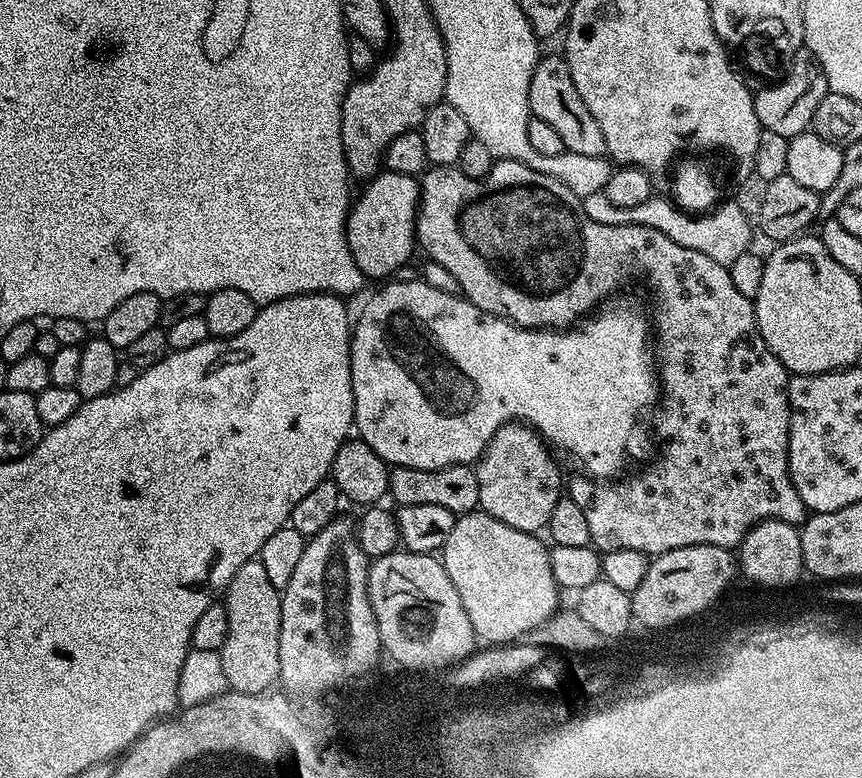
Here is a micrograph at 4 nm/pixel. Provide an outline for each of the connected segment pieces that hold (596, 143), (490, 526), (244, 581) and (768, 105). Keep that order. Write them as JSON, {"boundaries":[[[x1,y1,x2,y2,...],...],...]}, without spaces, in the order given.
{"boundaries":[[[545,55,537,60,536,69,530,78,530,98,528,99,529,113,535,119,549,123,557,134,562,137,565,149,574,154,590,154,591,156,604,156,608,151,606,138,602,126,594,118,578,94,578,86,571,77,570,66,563,55]],[[482,510,457,515,454,530,450,530,450,538,446,538,442,549,442,563,450,582,454,582,454,590,458,590,458,598,462,598,462,606,466,606,466,614,470,614,470,626,474,626,481,641,488,640,484,642,492,646,519,641,519,636,527,637,557,615,556,603,562,592,557,588,554,570,550,568,549,545,544,545,540,538,531,532,514,530,514,526,506,526,506,522,488,516]],[[259,558,246,562,239,568,238,574,230,578,228,588,222,597,224,608,228,611,228,633,219,654,227,687,231,691,254,695,271,689,279,681,281,595,281,589,271,584,270,577]],[[806,46,799,48,788,66,788,71,769,84,772,84,769,88,757,91,752,97,754,114,758,114,761,129,774,130,774,134,782,134,789,138,809,131,814,110,818,110,818,102,822,102,822,98,826,98,830,91,826,74,815,54]]]}

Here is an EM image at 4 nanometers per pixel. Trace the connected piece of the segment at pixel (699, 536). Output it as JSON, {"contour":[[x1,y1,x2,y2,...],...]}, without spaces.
{"contour":[[496,160,485,176,471,176,458,166,437,164,429,167,420,180,420,211,416,215,416,239,421,249,428,251,427,257,440,263,454,274,459,283,464,299,474,302,482,310,495,316,503,316,519,328,554,328,569,327,581,318,587,317,597,306,603,305,609,298,621,291,623,284,631,280,645,280,652,296,656,299,656,316,654,312,654,344,658,349,658,375,662,389,659,401,660,421,656,428,664,439,660,448,660,457,649,468,636,472,633,476,607,480,593,479,587,474,579,474,572,481,567,481,567,499,578,502,582,515,586,518,590,529,591,547,601,553,625,548,638,550,648,557,661,556,666,550,678,550,682,546,722,546,735,549,746,538,746,534,758,522,763,520,781,520,787,524,803,525,810,513,802,502,798,490,794,490,794,482,788,473,788,439,790,438,790,418,792,407,788,401,788,382,790,373,778,357,766,346,756,321,756,306,746,298,730,278,727,267,714,258,706,258,706,254,698,254,698,250,690,250,690,246,678,246,674,238,666,238,662,230,654,230,650,226,623,224,622,226,606,226,602,222,594,222,590,214,586,214,581,197,554,178,526,166,517,160]]}

